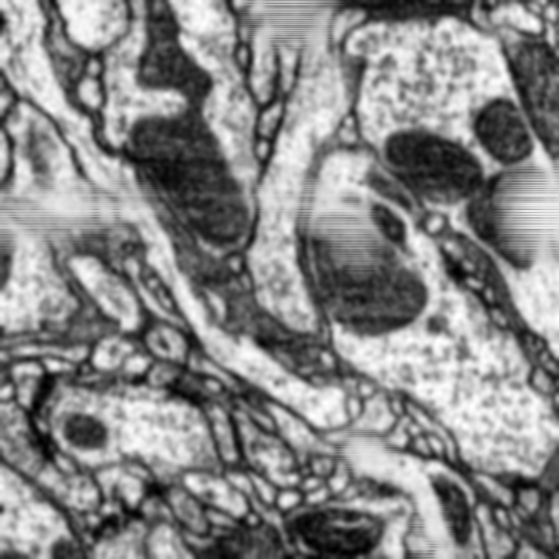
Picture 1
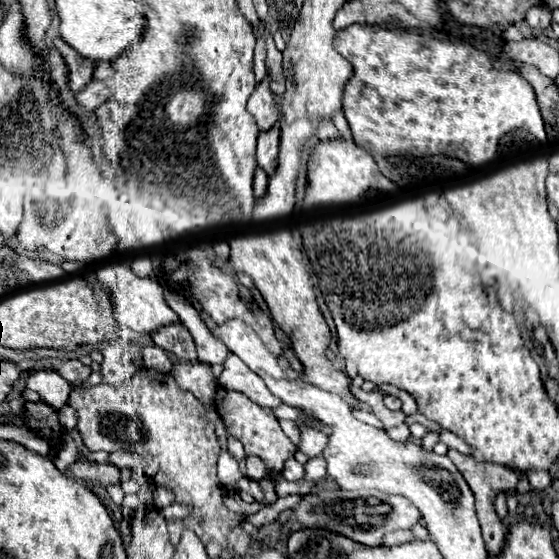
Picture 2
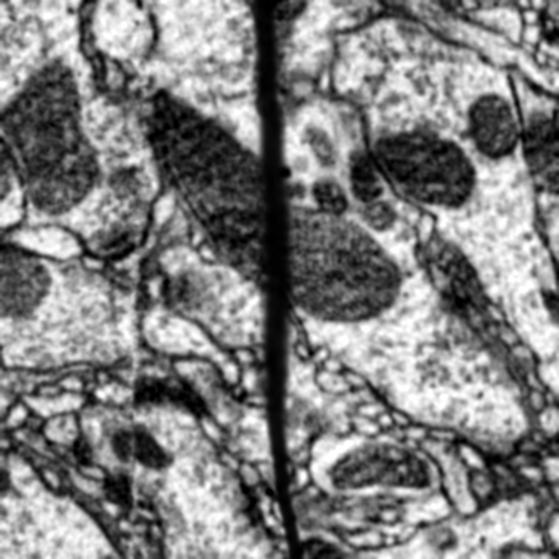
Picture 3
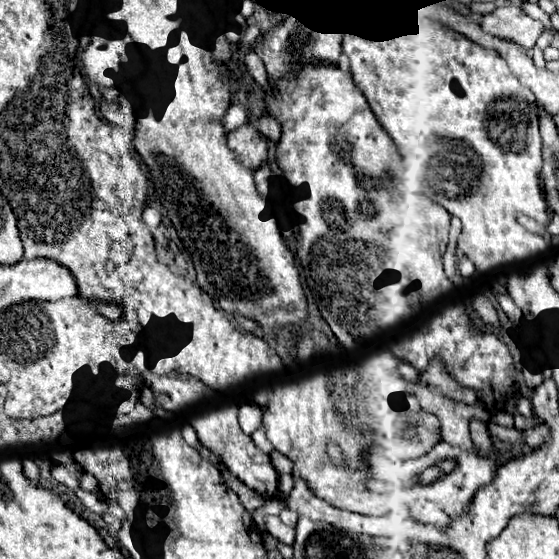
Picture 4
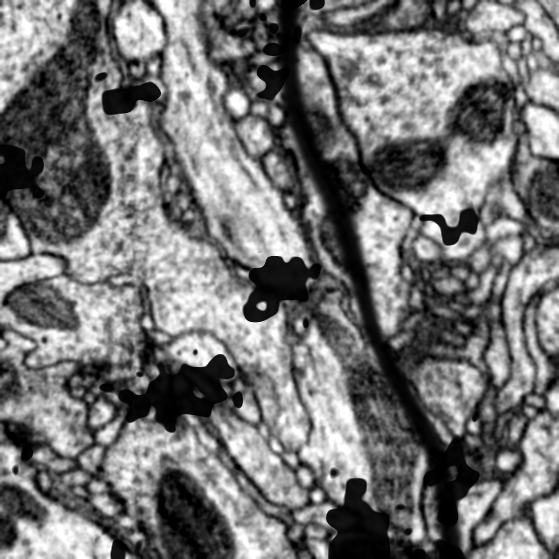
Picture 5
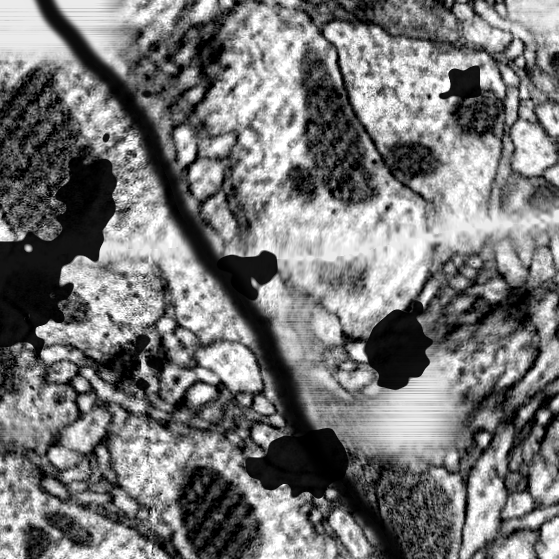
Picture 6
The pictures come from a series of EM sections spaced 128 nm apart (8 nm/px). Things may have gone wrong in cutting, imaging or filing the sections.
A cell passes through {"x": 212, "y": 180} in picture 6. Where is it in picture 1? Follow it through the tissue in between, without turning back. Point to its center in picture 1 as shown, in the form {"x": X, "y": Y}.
{"x": 263, "y": 74}

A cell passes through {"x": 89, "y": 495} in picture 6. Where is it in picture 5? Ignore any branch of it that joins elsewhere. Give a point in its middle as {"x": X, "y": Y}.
{"x": 108, "y": 505}

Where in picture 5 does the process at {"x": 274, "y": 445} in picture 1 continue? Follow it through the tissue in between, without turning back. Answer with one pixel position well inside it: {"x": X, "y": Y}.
{"x": 278, "y": 483}

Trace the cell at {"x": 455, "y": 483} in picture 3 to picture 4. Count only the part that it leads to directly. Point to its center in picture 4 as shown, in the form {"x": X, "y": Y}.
{"x": 455, "y": 418}

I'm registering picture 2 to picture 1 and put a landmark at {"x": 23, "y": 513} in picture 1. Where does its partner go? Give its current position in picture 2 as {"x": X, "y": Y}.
{"x": 61, "y": 504}

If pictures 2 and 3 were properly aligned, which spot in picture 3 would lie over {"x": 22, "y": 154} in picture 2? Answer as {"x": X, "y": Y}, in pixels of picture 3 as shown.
{"x": 47, "y": 141}

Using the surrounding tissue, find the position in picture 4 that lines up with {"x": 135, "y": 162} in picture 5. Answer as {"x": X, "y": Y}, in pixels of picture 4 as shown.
{"x": 123, "y": 184}

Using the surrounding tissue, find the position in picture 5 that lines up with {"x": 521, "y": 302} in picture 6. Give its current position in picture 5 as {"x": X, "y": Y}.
{"x": 492, "y": 310}

